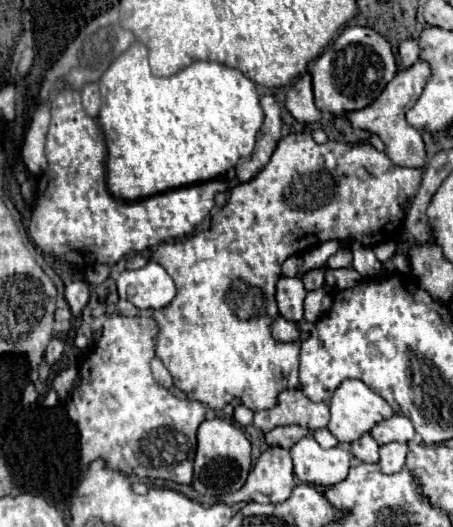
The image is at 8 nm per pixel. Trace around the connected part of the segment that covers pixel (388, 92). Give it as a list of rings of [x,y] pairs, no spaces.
[[[419,60],[411,68],[397,72],[395,78],[387,84],[387,88],[381,92],[381,96],[371,106],[367,106],[359,112],[347,114],[347,118],[351,120],[351,124],[355,128],[363,128],[367,132],[375,132],[381,136],[381,140],[385,142],[385,154],[397,166],[409,166],[409,168],[423,168],[425,166],[425,146],[423,146],[421,132],[407,124],[405,114],[421,96],[421,90],[423,90],[429,76],[431,76],[429,62]]]

